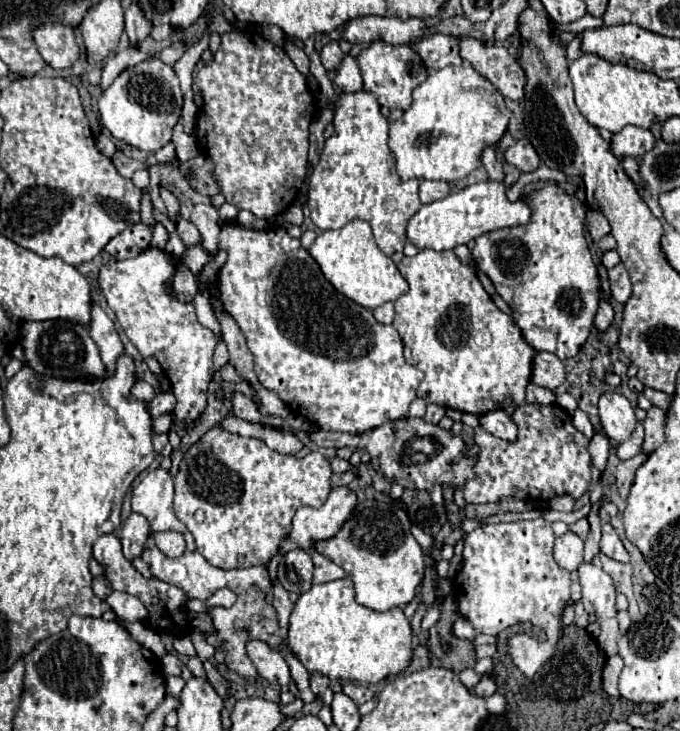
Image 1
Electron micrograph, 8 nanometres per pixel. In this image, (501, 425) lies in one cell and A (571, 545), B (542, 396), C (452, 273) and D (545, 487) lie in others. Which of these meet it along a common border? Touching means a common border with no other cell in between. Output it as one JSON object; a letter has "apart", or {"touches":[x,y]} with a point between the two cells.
{"A":"apart","B":"apart","C":{"touches":[492,410]},"D":{"touches":[503,438]}}

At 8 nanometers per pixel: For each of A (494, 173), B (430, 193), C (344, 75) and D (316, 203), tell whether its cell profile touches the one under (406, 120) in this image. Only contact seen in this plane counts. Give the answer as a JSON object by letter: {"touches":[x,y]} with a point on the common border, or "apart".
{"A":{"touches":[483,150]},"B":{"touches":[438,180]},"C":"apart","D":{"touches":[395,160]}}

